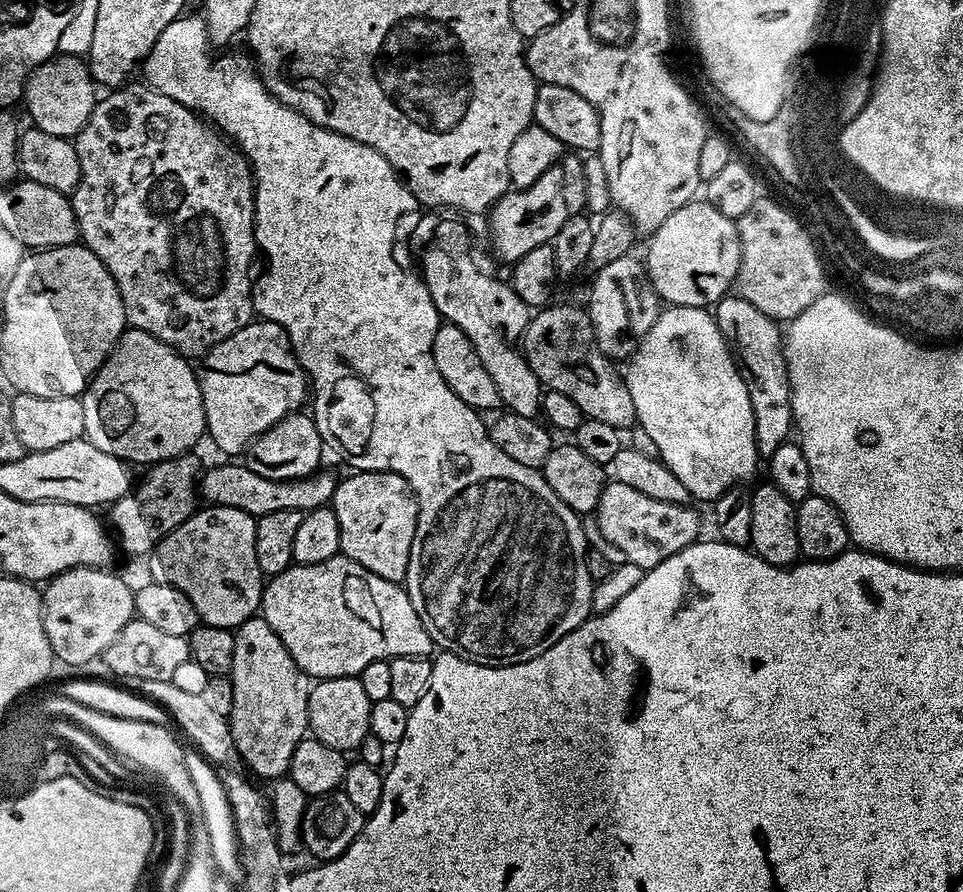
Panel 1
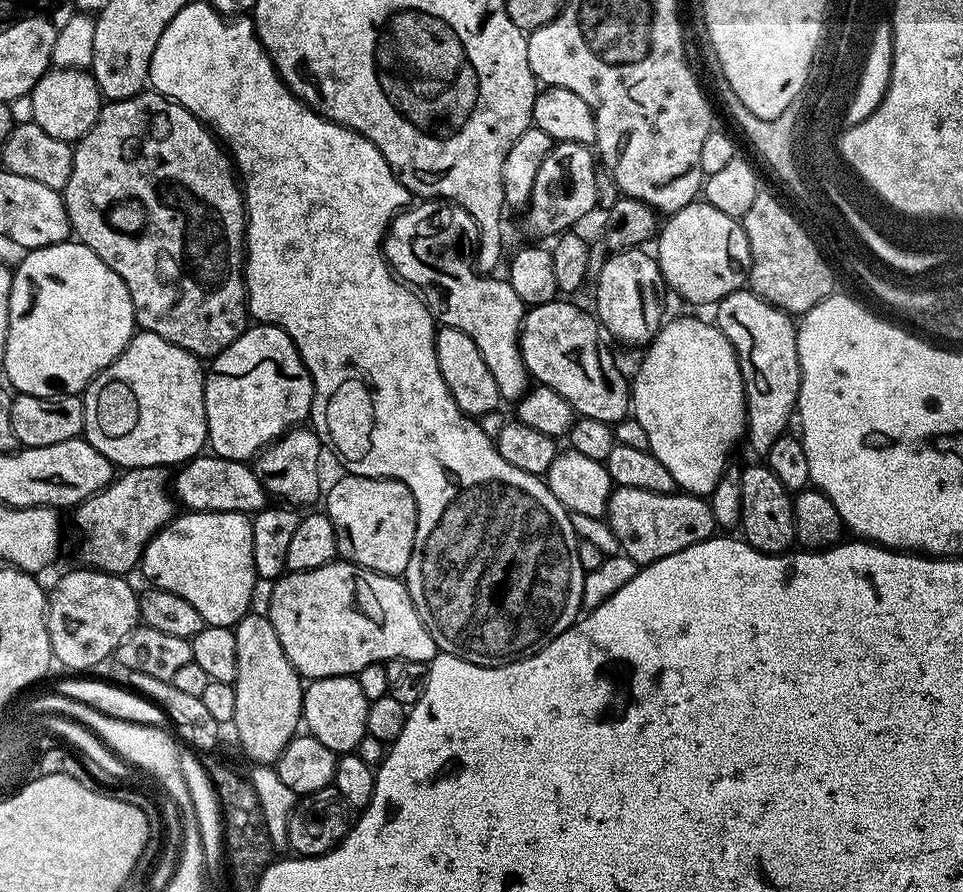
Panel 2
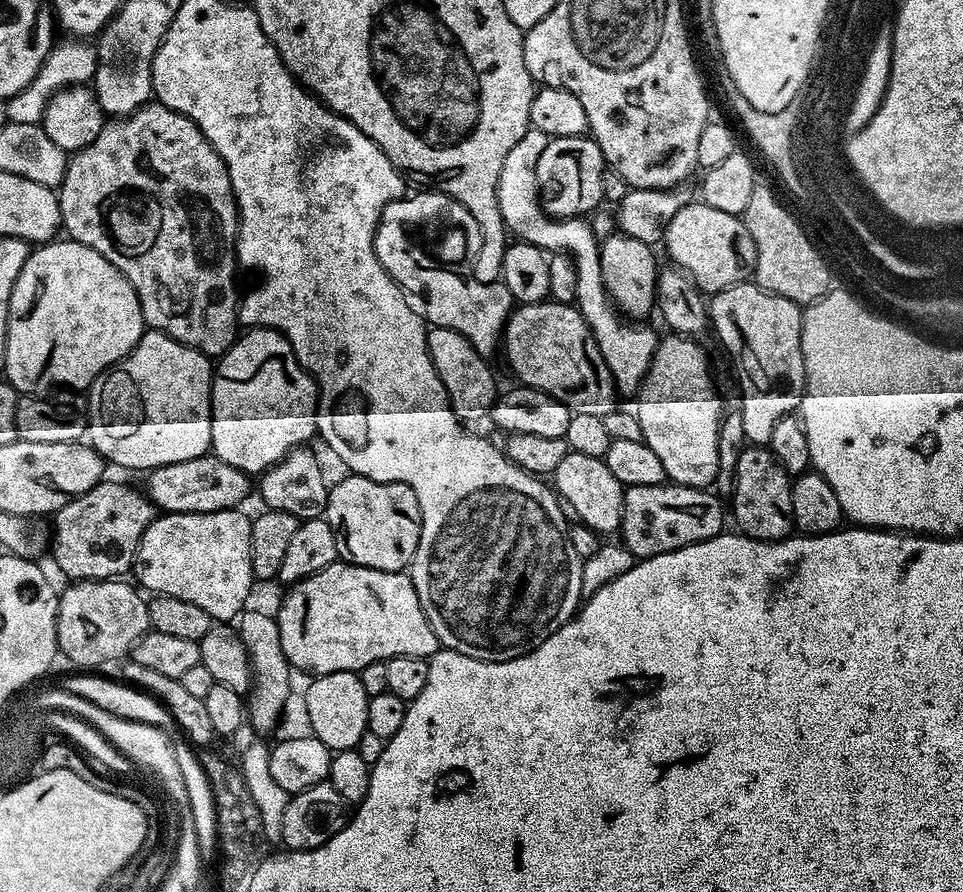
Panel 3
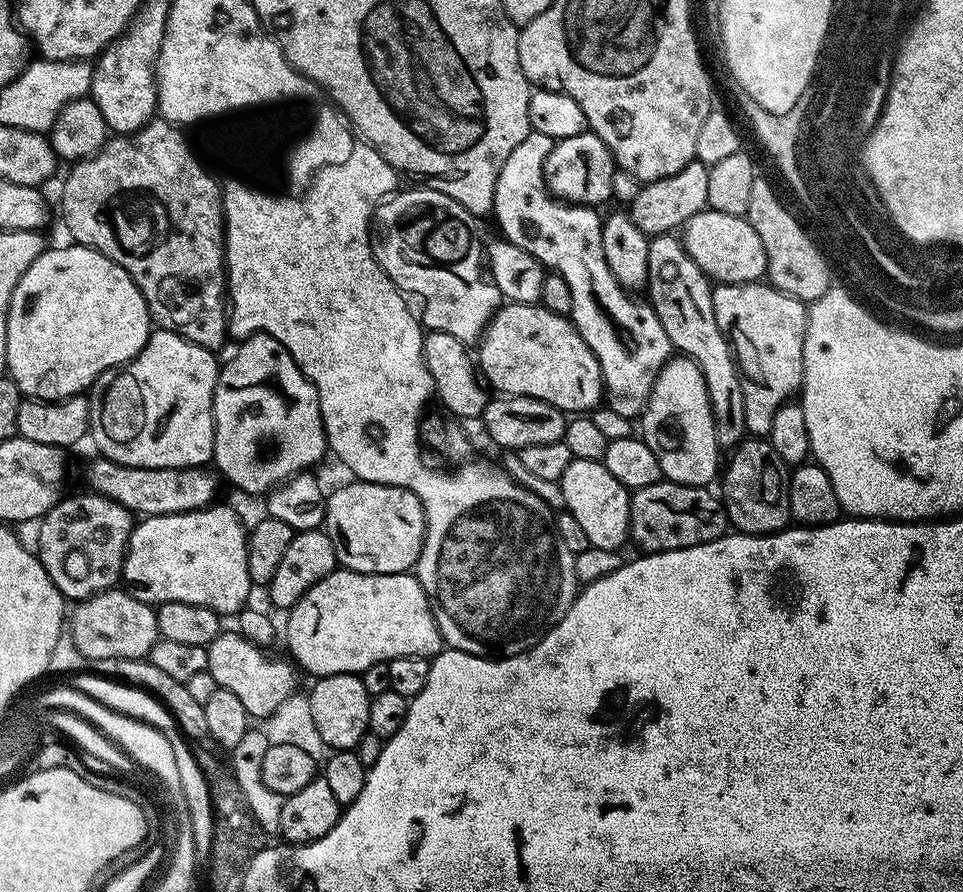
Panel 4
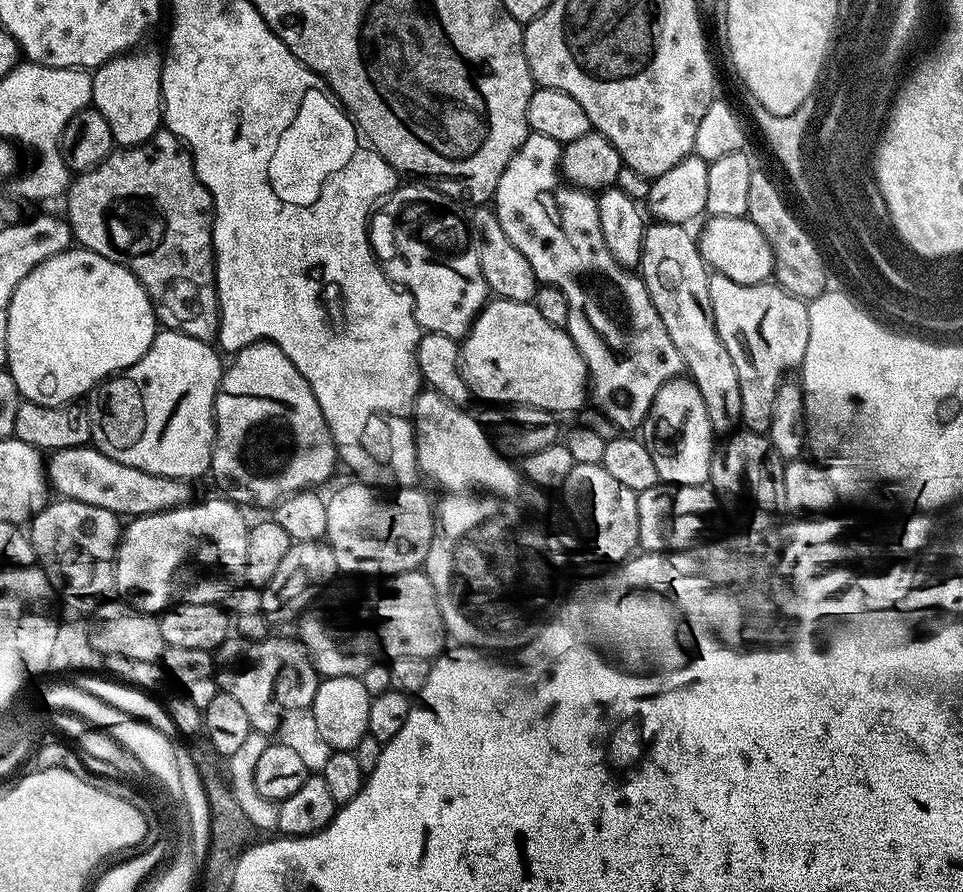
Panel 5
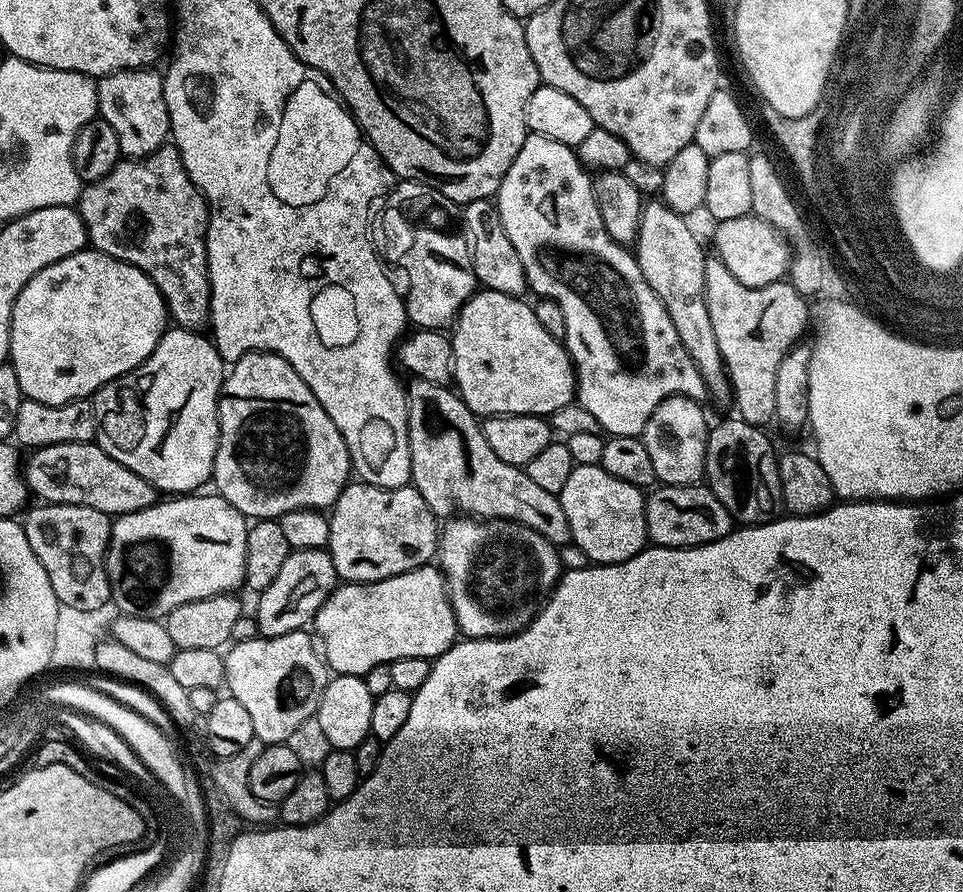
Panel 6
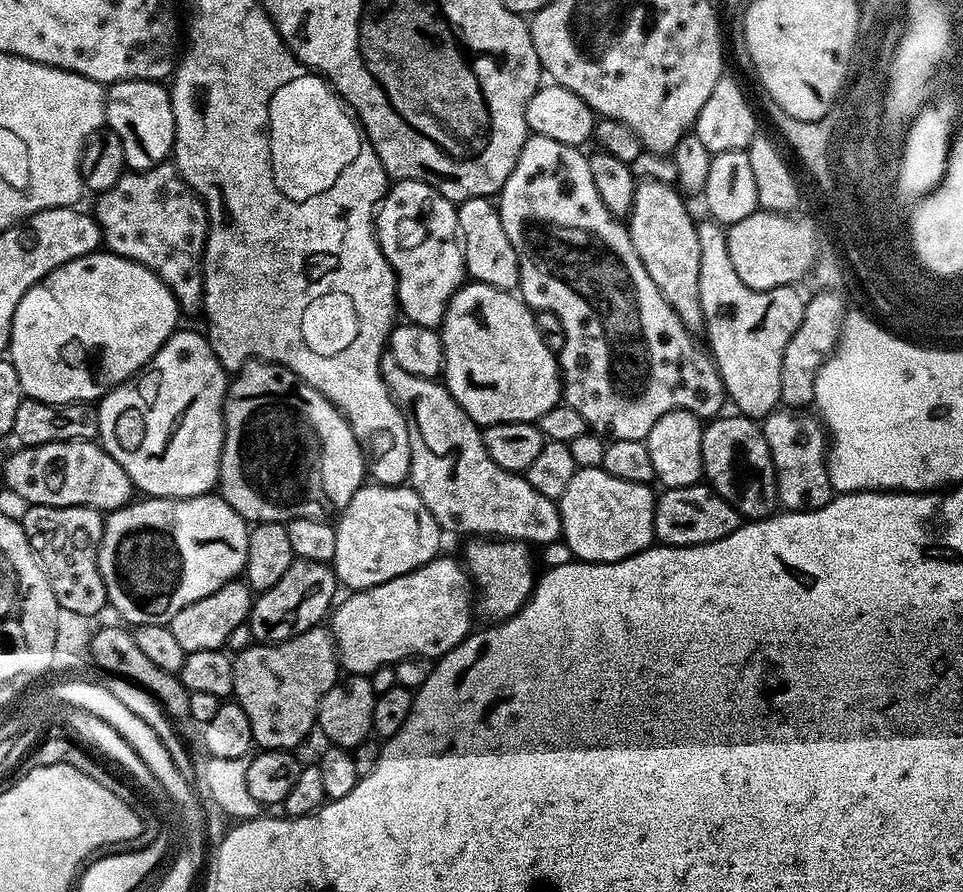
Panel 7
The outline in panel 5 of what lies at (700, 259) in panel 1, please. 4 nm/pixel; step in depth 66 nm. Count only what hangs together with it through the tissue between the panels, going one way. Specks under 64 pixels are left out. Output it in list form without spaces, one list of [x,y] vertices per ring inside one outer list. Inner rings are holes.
[[[708,216],[700,226],[700,232],[698,231],[700,253],[704,263],[713,273],[730,278],[730,282],[739,284],[762,284],[773,275],[770,246],[762,230],[758,230],[758,226],[754,226],[754,222],[747,216],[738,218]]]

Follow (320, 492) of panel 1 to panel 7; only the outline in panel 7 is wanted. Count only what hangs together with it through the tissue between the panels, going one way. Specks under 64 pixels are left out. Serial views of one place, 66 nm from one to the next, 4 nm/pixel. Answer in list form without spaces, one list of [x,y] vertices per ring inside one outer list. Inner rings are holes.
[[[67,440],[17,449],[4,464],[4,484],[14,495],[21,496],[25,505],[41,504],[47,508],[86,506],[107,514],[133,503],[132,479],[99,443]]]

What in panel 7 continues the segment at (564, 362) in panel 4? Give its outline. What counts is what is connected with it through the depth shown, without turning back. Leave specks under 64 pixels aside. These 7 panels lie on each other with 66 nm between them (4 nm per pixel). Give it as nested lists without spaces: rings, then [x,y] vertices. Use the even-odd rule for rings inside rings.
[[[465,282],[452,295],[444,315],[440,341],[444,343],[442,383],[458,406],[476,425],[506,422],[538,422],[546,410],[562,400],[562,375],[557,353],[544,341],[536,324],[536,312],[515,291],[507,292],[489,284]]]

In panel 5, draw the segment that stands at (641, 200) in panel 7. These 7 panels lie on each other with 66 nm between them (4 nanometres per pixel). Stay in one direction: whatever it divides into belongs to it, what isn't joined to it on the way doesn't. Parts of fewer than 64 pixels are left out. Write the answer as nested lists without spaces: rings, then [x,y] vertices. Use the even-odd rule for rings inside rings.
[[[649,223],[642,238],[638,275],[650,294],[650,302],[654,302],[654,310],[658,310],[658,318],[662,318],[662,326],[666,326],[666,334],[670,334],[670,342],[682,354],[687,375],[702,394],[713,433],[723,438],[741,427],[742,386],[738,386],[734,358],[718,338],[710,306],[710,269],[704,263],[697,237],[688,231],[682,224]]]

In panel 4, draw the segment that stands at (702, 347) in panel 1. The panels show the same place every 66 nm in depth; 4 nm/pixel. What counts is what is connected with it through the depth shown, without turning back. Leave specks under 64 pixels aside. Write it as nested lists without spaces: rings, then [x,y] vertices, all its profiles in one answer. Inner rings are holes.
[[[683,354],[673,355],[665,362],[658,378],[648,396],[648,404],[638,420],[638,428],[642,431],[642,439],[650,450],[654,450],[654,458],[658,458],[663,479],[671,480],[674,484],[694,484],[697,486],[711,485],[711,480],[718,476],[722,464],[721,449],[714,438],[714,418],[710,414],[710,398],[706,390],[706,382],[702,378],[702,370],[693,360]]]

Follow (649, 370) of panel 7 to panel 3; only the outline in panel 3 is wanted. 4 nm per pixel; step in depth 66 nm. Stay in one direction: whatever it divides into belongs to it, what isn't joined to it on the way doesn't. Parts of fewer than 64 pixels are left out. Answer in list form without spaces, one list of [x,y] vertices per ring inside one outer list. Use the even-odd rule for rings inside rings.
[[[529,127],[528,132],[526,134],[522,134],[522,138],[518,138],[518,142],[515,146],[513,146],[510,150],[510,154],[506,154],[506,162],[502,162],[502,174],[498,178],[498,186],[496,189],[498,190],[498,206],[502,210],[502,218],[504,219],[505,229],[517,241],[523,242],[525,244],[533,244],[534,246],[538,246],[539,248],[543,248],[545,252],[549,254],[555,254],[557,252],[566,252],[569,253],[572,257],[572,261],[576,263],[576,273],[578,274],[578,290],[576,291],[576,299],[574,301],[575,307],[580,309],[581,314],[584,315],[585,320],[588,321],[588,325],[592,328],[592,335],[595,336],[597,344],[600,346],[600,353],[606,358],[606,362],[608,363],[608,368],[612,372],[612,376],[616,379],[616,390],[617,393],[624,394],[624,392],[632,392],[635,393],[637,389],[639,389],[640,385],[644,383],[644,375],[648,372],[648,367],[652,365],[652,356],[656,352],[656,346],[658,343],[658,336],[655,336],[654,333],[651,332],[648,328],[640,328],[644,326],[637,326],[632,322],[623,322],[624,324],[620,324],[621,317],[617,315],[614,311],[614,305],[611,300],[608,298],[608,291],[606,290],[606,286],[602,282],[602,266],[600,265],[600,244],[598,243],[598,239],[596,240],[596,236],[592,233],[592,228],[588,224],[588,222],[557,222],[551,218],[549,218],[544,209],[540,206],[540,198],[536,191],[536,159],[542,154],[542,150],[546,150],[546,146],[549,142],[549,137],[542,130],[538,130],[537,128]]]

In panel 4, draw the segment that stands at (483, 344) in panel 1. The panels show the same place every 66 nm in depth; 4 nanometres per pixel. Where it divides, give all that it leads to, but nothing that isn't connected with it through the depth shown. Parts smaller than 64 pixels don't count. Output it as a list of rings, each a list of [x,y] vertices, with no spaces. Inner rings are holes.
[[[412,186],[409,192],[397,191],[374,212],[374,251],[384,273],[401,292],[413,292],[424,299],[424,309],[419,309],[418,316],[427,331],[454,334],[454,338],[469,346],[475,345],[484,335],[484,327],[492,321],[492,315],[502,304],[500,291],[493,286],[491,279],[482,275],[482,240],[480,244],[480,232],[476,224],[477,217],[454,202],[454,198],[423,186]],[[408,212],[420,213],[411,220]]]

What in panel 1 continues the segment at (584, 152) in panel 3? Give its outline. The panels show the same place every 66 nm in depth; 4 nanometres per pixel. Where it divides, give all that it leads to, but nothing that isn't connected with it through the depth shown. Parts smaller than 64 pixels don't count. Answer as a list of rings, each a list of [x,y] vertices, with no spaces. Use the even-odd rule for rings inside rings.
[[[564,154],[556,161],[552,167],[547,168],[541,176],[536,179],[528,188],[519,190],[509,190],[501,200],[497,200],[491,205],[492,221],[489,222],[488,228],[492,231],[492,248],[496,251],[496,256],[500,260],[505,260],[508,266],[515,265],[530,250],[534,250],[543,244],[551,244],[553,238],[562,230],[571,216],[581,215],[584,208],[584,194],[586,192],[586,182],[582,178],[583,159],[576,154]]]

